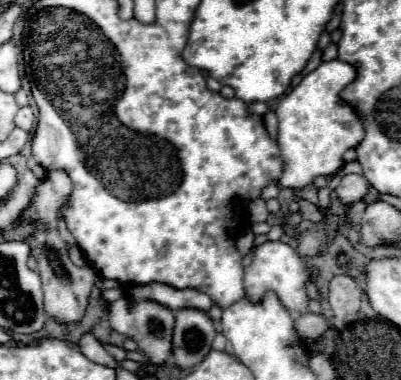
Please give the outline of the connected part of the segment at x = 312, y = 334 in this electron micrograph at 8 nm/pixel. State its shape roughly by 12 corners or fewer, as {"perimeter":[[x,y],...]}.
{"perimeter":[[307,312],[295,320],[303,340],[317,340],[327,330],[321,314]]}

